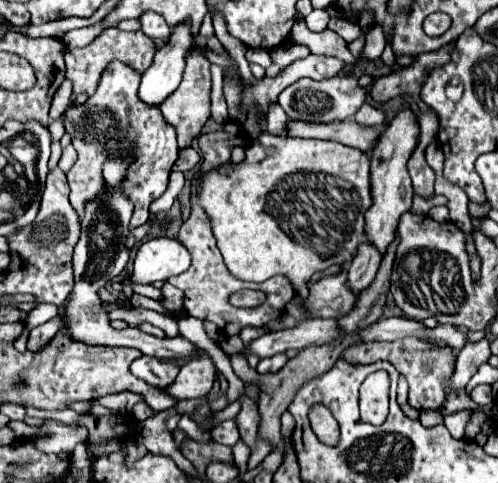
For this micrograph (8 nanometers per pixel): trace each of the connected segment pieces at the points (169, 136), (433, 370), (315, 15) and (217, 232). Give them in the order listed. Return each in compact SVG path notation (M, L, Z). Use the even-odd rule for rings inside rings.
M110 62L100 76L96 92L84 102L72 102L62 114L66 134L72 138L72 146L78 152L76 166L66 174L70 186L70 204L78 212L80 220L84 218L84 208L88 202L100 200L106 192L108 184L102 176L102 166L112 158L112 150L128 148L132 162L124 180L120 182L120 190L134 204L134 214L130 226L136 228L148 220L148 206L160 198L168 186L168 176L174 160L178 158L176 130L164 120L160 112L148 112L148 106L138 98L140 76L124 66L122 62Z
M404 338L394 342L360 342L352 348L348 348L342 354L348 362L360 362L360 364L372 364L376 360L388 360L406 380L410 386L410 406L416 410L440 410L446 402L446 380L452 378L454 366L456 366L456 354L450 350L450 346L432 346L418 338Z
M312 10L308 14L308 18L304 18L304 20L306 20L308 28L312 28L312 30L324 30L328 26L328 22L330 22L330 16L328 16L326 10Z
M262 134L258 136L248 148L246 158L240 164L222 164L220 168L214 168L206 174L198 176L200 188L198 188L198 206L204 210L204 214L210 220L214 238L218 242L218 250L224 256L226 268L238 278L246 282L266 282L272 276L286 276L301 298L307 298L309 294L308 282L316 272L324 272L330 266L344 266L350 264L354 258L354 252L364 240L364 212L370 206L370 162L368 156L356 148L348 148L344 144L328 142L328 140L306 140L306 138L288 138L288 136L274 136L274 134Z

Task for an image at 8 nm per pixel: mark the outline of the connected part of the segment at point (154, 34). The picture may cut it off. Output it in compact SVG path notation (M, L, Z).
M144 12L144 14L138 18L138 22L140 22L140 26L142 26L142 32L144 32L148 38L156 40L156 42L160 42L160 40L164 40L164 38L170 36L170 26L168 26L168 24L164 22L164 18L160 18L160 14L156 14L156 12Z

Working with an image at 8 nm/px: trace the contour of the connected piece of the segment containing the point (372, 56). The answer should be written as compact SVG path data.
M380 26L370 28L370 30L366 32L366 44L364 44L364 56L366 56L366 58L360 58L362 64L366 64L368 60L370 60L370 62L380 60L384 46L386 46L386 38L384 38Z

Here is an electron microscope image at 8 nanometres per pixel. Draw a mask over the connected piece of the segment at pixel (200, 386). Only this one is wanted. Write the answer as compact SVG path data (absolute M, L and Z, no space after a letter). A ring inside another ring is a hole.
M200 354L200 358L192 358L192 362L186 362L180 368L172 386L162 388L162 390L166 390L168 396L172 396L176 400L200 398L210 392L212 382L214 382L214 374L216 374L216 366L210 360L210 356Z

